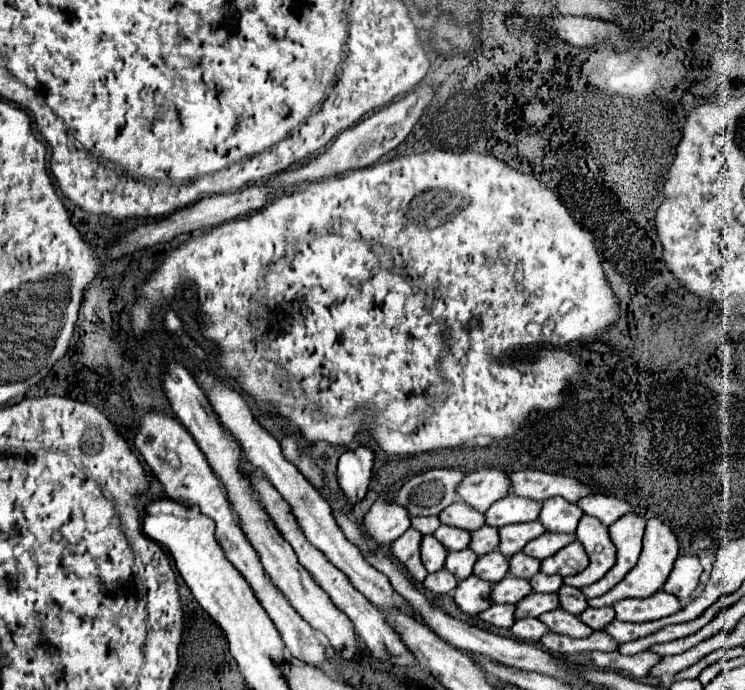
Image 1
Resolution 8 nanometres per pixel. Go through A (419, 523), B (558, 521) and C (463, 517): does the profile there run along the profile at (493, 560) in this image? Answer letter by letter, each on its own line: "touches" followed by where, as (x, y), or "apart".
A: apart
B: apart
C: apart

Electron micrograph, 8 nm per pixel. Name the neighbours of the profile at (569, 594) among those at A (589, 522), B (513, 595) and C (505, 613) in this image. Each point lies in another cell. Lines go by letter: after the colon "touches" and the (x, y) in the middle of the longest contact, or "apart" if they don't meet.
A: touches (572, 586)
B: apart
C: apart

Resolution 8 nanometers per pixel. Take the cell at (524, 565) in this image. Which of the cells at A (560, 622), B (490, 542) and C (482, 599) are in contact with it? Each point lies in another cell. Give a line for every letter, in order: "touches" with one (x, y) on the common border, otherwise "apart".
A: apart
B: apart
C: apart

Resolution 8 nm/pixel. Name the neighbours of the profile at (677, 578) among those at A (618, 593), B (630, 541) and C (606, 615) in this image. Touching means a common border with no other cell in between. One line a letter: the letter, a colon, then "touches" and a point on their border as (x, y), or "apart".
A: touches (670, 572)
B: apart
C: apart

